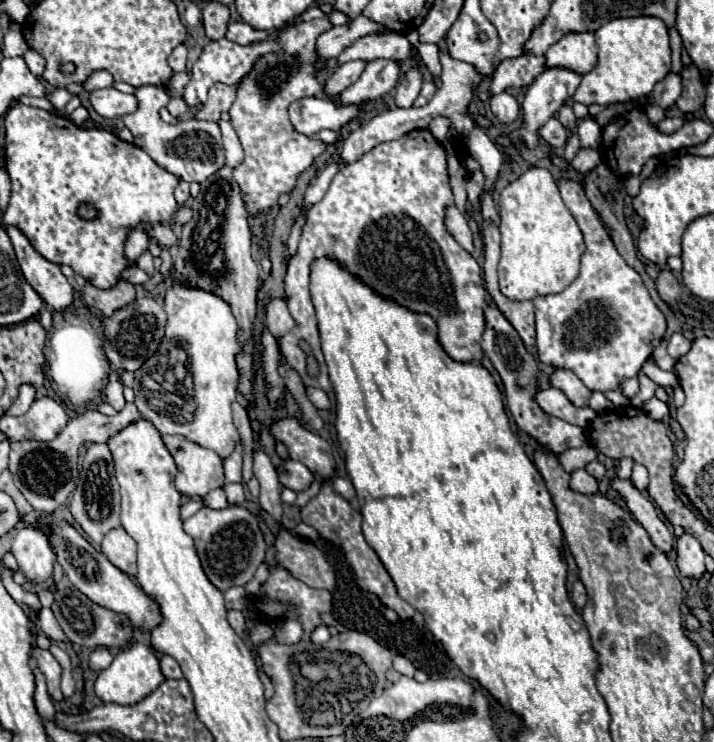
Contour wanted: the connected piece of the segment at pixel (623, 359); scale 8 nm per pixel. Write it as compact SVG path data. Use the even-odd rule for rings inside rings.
M557 180L557 184L565 206L569 208L569 212L573 214L573 218L577 220L583 232L585 252L581 256L581 272L577 280L563 292L539 296L535 302L537 358L553 368L573 370L589 390L599 390L599 392L619 390L625 378L637 376L645 360L651 356L653 348L661 342L667 328L665 316L651 300L641 276L631 266L627 266L627 262L619 256L609 236L609 230L605 228L597 212L591 208L591 202L587 200L583 188L571 180Z

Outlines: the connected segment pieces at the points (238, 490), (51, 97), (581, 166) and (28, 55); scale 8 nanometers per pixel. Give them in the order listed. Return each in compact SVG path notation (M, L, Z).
M227 484L223 488L225 488L229 504L243 504L245 502L245 492L243 492L241 484Z
M55 88L53 92L47 92L47 100L57 108L57 110L63 110L67 106L67 102L71 100L73 94L69 94L65 88Z
M579 150L579 154L575 156L575 160L571 162L571 168L579 174L587 174L589 170L593 170L597 164L601 162L601 156L597 150Z
M27 50L23 56L25 56L25 62L27 62L29 70L31 70L35 76L41 76L43 70L45 70L45 60L43 60L35 50Z

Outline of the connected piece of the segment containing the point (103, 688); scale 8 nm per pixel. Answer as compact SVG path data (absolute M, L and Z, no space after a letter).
M135 642L129 648L119 650L119 654L113 658L111 666L97 676L97 680L95 680L95 694L105 704L113 702L113 704L131 706L131 704L141 702L141 698L149 696L163 680L165 678L163 678L161 668L159 668L159 658L155 656L153 648Z

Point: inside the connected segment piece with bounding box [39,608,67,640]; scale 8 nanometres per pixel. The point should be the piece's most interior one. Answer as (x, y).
(47, 623)

